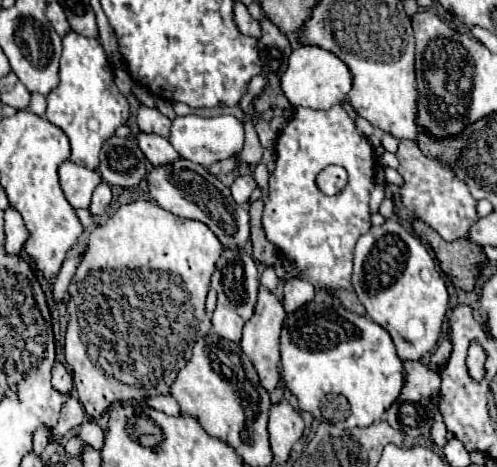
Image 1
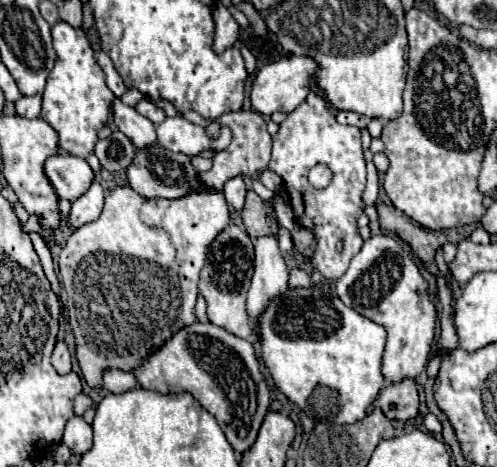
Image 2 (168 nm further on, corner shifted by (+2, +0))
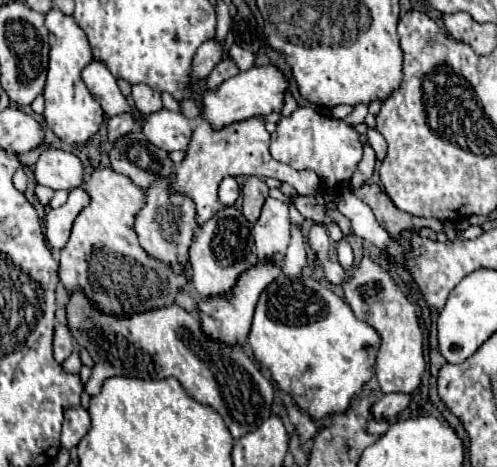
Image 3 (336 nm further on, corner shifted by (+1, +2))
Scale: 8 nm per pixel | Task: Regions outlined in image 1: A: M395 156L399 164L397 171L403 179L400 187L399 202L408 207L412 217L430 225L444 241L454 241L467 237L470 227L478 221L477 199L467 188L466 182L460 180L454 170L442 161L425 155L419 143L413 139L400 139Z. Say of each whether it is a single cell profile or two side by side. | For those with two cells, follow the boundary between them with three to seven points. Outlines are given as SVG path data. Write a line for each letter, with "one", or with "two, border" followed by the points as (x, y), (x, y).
A: one

